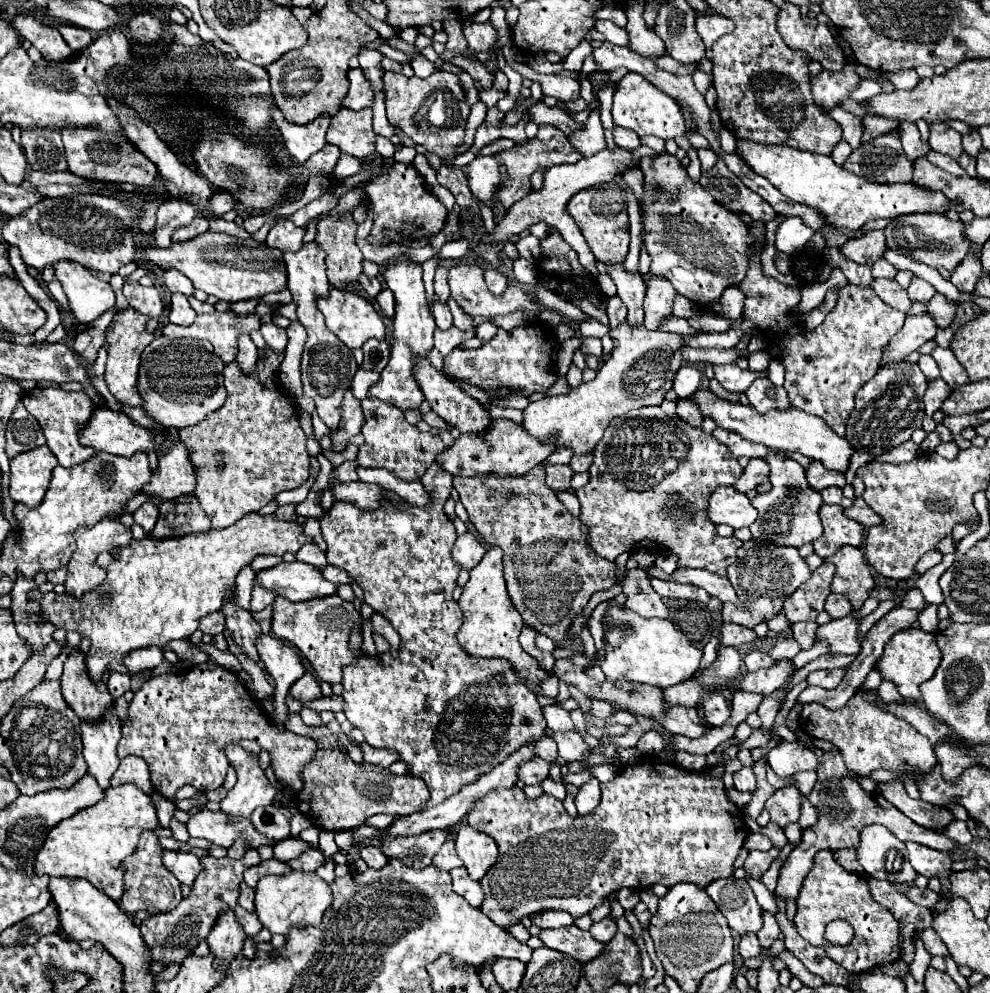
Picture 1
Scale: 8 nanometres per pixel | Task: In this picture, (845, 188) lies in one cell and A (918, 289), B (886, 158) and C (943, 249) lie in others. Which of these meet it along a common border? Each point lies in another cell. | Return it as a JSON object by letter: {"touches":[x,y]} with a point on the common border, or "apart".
{"A":"apart","B":{"touches":[871,179]},"C":{"touches":[916,213]}}

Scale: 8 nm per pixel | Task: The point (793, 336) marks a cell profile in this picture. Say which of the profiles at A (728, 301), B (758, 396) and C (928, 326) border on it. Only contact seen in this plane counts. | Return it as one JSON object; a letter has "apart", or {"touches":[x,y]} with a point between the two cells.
{"A":{"touches":[743,299]},"B":{"touches":[787,395]},"C":{"touches":[891,339]}}

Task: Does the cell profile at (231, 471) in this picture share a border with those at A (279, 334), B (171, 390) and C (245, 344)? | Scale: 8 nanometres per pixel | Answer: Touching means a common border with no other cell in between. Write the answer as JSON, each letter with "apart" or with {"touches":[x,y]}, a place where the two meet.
{"A":{"touches":[274,353]},"B":{"touches":[218,408]},"C":{"touches":[246,374]}}

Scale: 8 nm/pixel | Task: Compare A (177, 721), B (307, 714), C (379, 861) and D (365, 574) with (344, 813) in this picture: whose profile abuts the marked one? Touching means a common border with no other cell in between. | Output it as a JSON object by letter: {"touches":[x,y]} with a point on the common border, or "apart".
{"A":{"touches":[308,762]},"B":{"touches":[307,724]},"C":"apart","D":{"touches":[426,785]}}

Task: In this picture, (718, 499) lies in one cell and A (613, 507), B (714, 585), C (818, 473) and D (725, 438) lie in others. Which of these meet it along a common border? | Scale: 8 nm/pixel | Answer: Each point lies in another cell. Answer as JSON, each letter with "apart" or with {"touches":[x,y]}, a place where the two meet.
{"A":{"touches":[708,502]},"B":"apart","C":"apart","D":"apart"}

